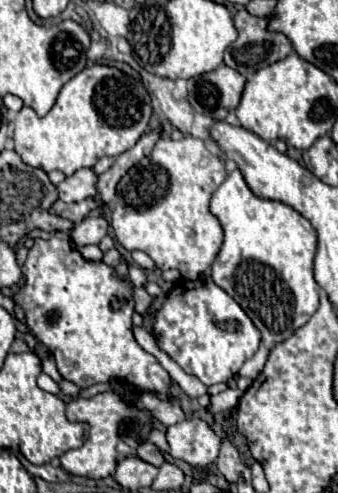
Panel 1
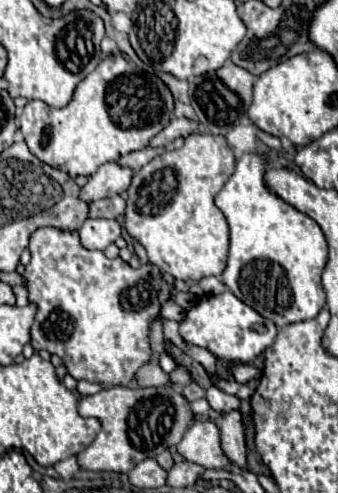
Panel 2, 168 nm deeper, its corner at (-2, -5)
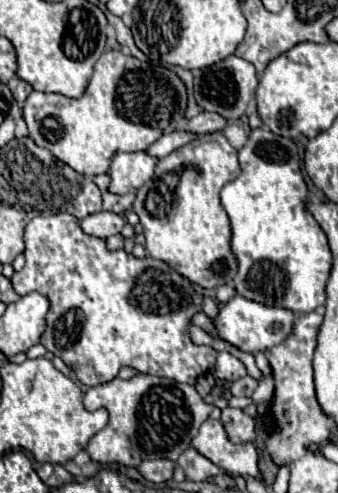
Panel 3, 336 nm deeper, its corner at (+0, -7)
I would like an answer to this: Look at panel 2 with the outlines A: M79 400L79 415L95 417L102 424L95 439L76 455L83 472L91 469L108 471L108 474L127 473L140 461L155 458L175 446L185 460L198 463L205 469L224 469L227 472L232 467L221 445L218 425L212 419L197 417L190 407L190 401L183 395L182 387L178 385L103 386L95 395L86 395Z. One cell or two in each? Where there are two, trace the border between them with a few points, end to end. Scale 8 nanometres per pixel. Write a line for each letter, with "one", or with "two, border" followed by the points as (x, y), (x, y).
A: two, border (197, 417), (186, 429), (176, 446)

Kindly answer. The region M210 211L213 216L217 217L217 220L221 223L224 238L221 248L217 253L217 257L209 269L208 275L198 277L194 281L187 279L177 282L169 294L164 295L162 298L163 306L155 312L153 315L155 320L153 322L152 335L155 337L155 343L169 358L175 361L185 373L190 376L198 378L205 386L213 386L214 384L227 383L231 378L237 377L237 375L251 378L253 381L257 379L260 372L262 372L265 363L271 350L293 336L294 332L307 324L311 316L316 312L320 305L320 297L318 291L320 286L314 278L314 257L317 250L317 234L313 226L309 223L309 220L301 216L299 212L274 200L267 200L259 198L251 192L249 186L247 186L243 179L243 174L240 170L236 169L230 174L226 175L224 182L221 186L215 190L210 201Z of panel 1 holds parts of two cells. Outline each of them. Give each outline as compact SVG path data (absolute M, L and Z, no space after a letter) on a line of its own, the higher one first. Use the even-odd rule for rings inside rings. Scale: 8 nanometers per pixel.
M236 169L226 175L210 201L210 211L221 223L224 238L208 275L225 290L261 334L259 349L245 361L238 375L257 379L271 350L307 324L320 305L320 286L314 278L317 234L299 212L251 192Z
M209 275L194 281L177 282L162 298L163 306L153 315L152 335L155 343L185 373L198 378L205 386L227 383L237 377L243 364L251 358L261 342L261 334L241 306L213 283Z

